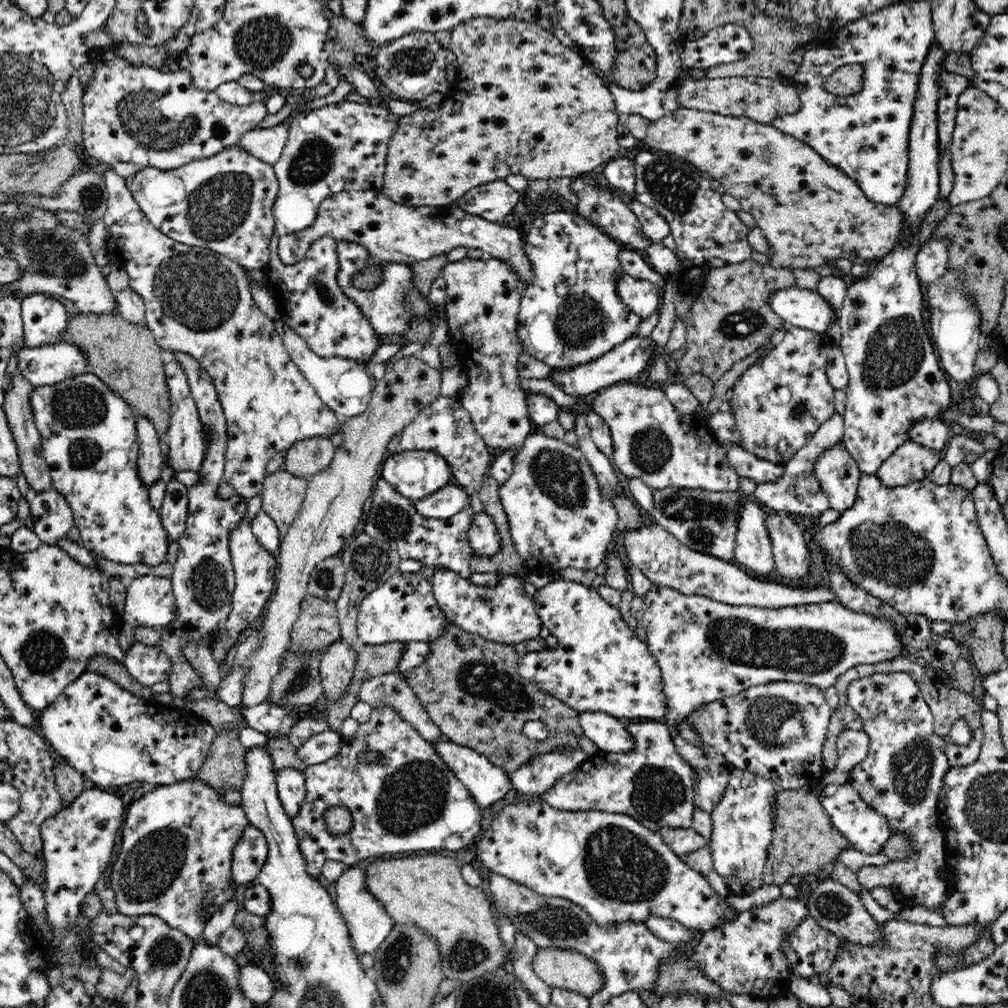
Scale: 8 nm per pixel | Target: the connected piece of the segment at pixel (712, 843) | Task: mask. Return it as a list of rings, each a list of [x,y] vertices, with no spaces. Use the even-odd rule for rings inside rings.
[[[736,767],[730,772],[728,786],[714,806],[712,834],[707,848],[713,858],[713,870],[722,876],[729,892],[739,898],[752,894],[763,884],[762,872],[773,837],[773,804],[778,791],[771,780]]]

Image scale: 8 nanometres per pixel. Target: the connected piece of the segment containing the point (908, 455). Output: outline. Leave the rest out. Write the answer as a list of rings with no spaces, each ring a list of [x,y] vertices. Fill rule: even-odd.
[[[910,440],[903,442],[879,466],[876,477],[889,488],[912,485],[928,479],[943,453],[933,451]]]

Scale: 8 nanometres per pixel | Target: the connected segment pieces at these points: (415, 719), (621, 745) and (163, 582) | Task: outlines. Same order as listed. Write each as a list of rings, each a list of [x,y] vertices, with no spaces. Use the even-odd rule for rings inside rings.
[[[398,670],[388,675],[368,678],[360,684],[358,698],[373,709],[380,706],[395,708],[401,718],[408,721],[429,743],[448,741],[448,736],[434,724],[404,678],[405,675]]]
[[[581,712],[579,723],[586,735],[600,751],[625,753],[634,748],[634,739],[620,719],[604,712]]]
[[[143,575],[134,578],[126,590],[124,611],[119,617],[134,630],[139,627],[165,628],[177,620],[179,613],[171,577]]]

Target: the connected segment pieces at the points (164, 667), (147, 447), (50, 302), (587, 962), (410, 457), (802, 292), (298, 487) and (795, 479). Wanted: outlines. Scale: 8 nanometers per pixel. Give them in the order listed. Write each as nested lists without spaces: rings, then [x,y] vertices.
[[[136,641],[132,646],[125,652],[123,658],[123,665],[126,670],[136,678],[140,683],[144,685],[152,686],[156,682],[164,682],[168,679],[168,670],[172,668],[172,661],[170,657],[166,657],[166,653],[162,650],[160,645],[148,646],[147,644]]]
[[[136,415],[136,436],[138,439],[138,472],[140,481],[148,489],[158,483],[166,456],[160,449],[160,436],[154,425],[145,417]]]
[[[34,293],[21,300],[24,348],[62,343],[69,312],[56,298]]]
[[[536,948],[533,970],[552,988],[578,992],[585,998],[592,998],[604,988],[598,965],[581,952],[567,948]]]
[[[400,449],[396,453],[387,455],[383,462],[381,477],[400,492],[401,496],[416,502],[448,485],[451,477],[450,469],[448,461],[435,451]]]
[[[797,286],[772,291],[767,303],[789,326],[817,333],[827,332],[829,324],[838,319],[838,313],[818,291]]]
[[[285,469],[266,476],[261,490],[261,508],[276,523],[281,538],[294,525],[308,484],[308,480],[294,476]]]
[[[838,413],[833,414],[826,422],[820,425],[814,436],[808,441],[804,448],[801,448],[790,462],[784,465],[784,476],[777,482],[761,483],[757,485],[756,491],[752,496],[757,503],[767,506],[774,511],[784,511],[784,514],[798,517],[807,515],[816,518],[825,510],[830,508],[828,498],[822,491],[816,473],[814,473],[814,464],[816,458],[824,454],[824,450],[836,446],[844,436],[844,419]]]

